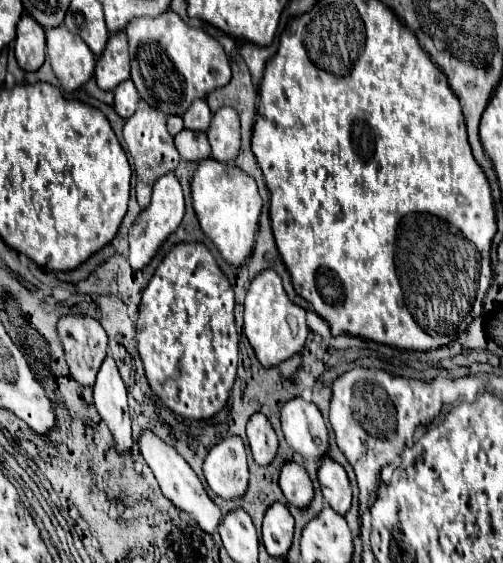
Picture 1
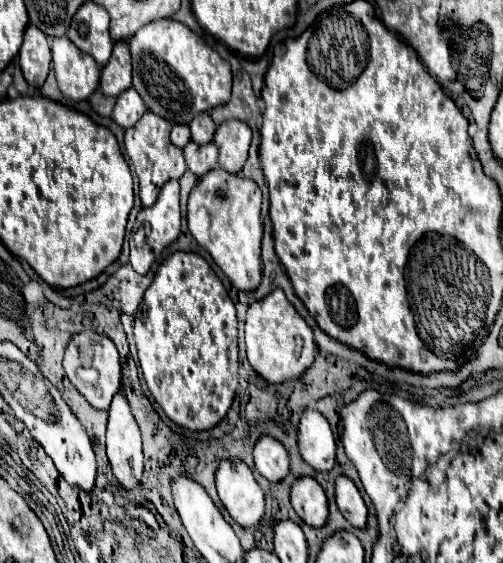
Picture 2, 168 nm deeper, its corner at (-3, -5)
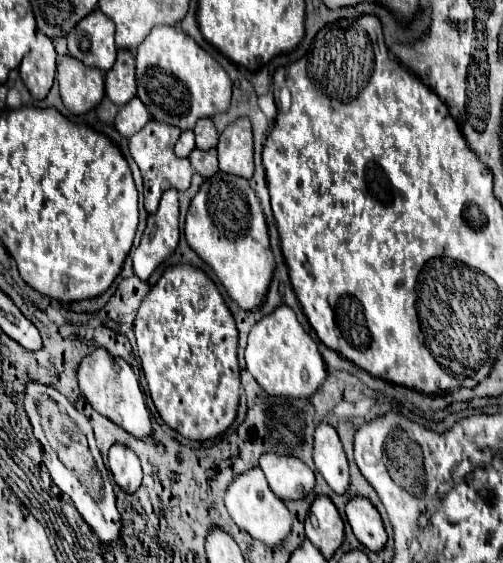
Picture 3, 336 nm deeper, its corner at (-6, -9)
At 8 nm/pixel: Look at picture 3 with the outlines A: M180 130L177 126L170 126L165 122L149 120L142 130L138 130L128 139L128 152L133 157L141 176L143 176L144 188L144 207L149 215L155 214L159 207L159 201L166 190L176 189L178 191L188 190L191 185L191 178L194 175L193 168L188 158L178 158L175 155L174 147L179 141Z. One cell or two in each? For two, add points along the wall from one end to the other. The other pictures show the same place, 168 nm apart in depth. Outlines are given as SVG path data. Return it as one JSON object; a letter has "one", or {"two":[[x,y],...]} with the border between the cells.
{"A":"one"}

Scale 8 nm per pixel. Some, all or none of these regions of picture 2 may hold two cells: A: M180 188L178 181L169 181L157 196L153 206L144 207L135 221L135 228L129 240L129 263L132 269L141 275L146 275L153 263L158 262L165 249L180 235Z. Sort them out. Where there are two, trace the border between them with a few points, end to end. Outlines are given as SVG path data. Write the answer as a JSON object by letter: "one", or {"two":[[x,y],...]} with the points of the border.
{"A":"one"}

